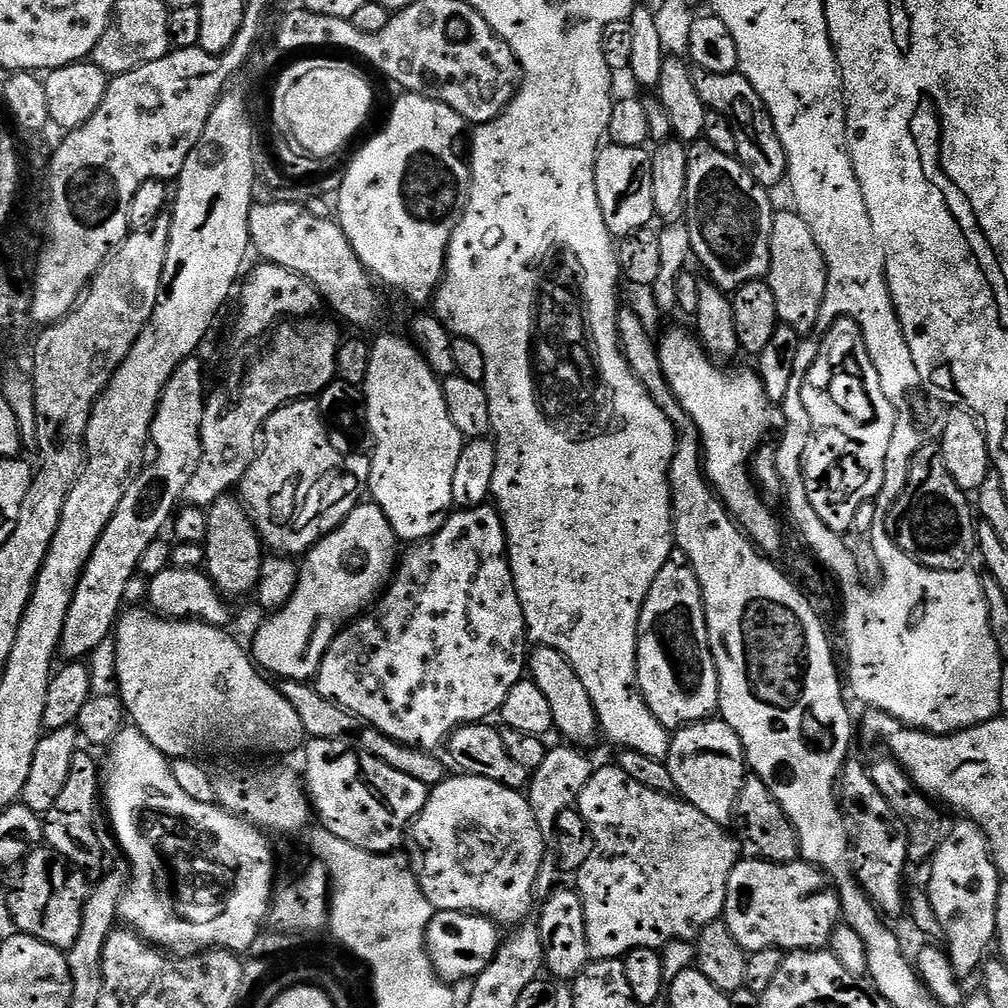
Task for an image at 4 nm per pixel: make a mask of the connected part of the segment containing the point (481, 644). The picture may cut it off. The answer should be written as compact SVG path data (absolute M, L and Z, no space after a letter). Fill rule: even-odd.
M491 503L480 504L477 508L462 508L453 511L451 515L445 519L444 525L438 529L428 540L417 540L411 545L412 548L404 556L404 561L399 561L398 567L395 569L394 575L387 588L384 589L382 595L361 615L359 618L351 621L343 630L340 631L333 639L332 644L326 650L326 654L320 663L320 670L314 677L314 687L319 690L327 700L333 700L339 704L341 708L352 713L354 716L360 717L361 720L367 722L371 727L377 728L382 734L386 734L390 738L394 738L400 744L405 744L411 748L423 748L425 750L436 750L436 747L443 745L448 737L452 735L455 728L460 728L463 724L478 724L487 721L488 716L495 717L499 713L500 707L506 702L506 694L510 694L510 690L517 682L525 679L526 676L526 648L524 652L524 644L526 645L526 629L524 627L524 615L522 614L522 602L518 598L518 590L514 586L514 578L512 577L512 567L508 565L508 538L504 535L504 524L500 521L500 513L496 511Z

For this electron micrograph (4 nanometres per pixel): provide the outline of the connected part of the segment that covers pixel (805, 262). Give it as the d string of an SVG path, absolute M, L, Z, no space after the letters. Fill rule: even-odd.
M794 210L777 211L772 218L770 270L766 277L770 290L774 290L777 321L801 334L815 333L827 281L828 267L814 234L810 234L810 226Z

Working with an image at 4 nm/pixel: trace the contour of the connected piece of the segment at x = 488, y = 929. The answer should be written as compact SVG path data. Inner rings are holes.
M433 911L432 920L426 929L426 946L428 957L436 977L449 986L456 986L459 980L475 980L486 966L495 958L502 943L502 932L486 916L471 912L438 912Z

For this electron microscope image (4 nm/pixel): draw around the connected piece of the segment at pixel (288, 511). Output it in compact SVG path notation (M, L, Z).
M312 398L283 404L278 411L270 414L263 426L262 443L252 458L252 464L240 479L238 496L261 541L273 553L289 558L307 554L323 536L329 536L356 509L363 497L360 495L365 495L372 469L371 459L367 455L359 456L356 452L339 452L332 445L328 431L330 428L320 414L320 405Z

